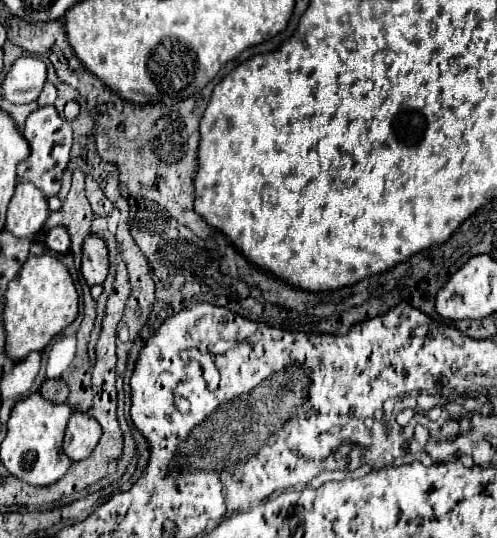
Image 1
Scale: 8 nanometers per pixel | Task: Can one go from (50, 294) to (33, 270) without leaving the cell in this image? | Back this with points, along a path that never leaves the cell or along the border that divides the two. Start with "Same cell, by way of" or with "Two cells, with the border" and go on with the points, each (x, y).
Same cell, by way of (41, 296)

